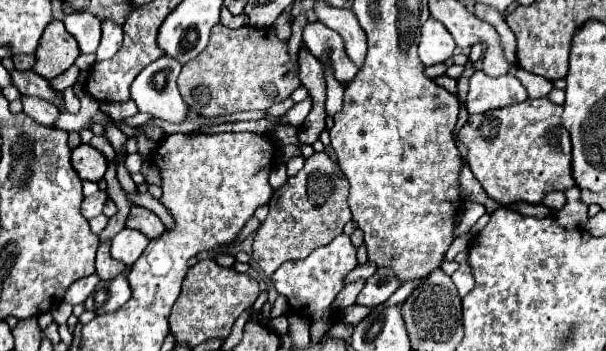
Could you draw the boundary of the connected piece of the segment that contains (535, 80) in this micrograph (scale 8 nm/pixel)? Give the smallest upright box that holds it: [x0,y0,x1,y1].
[509,67,553,99]

